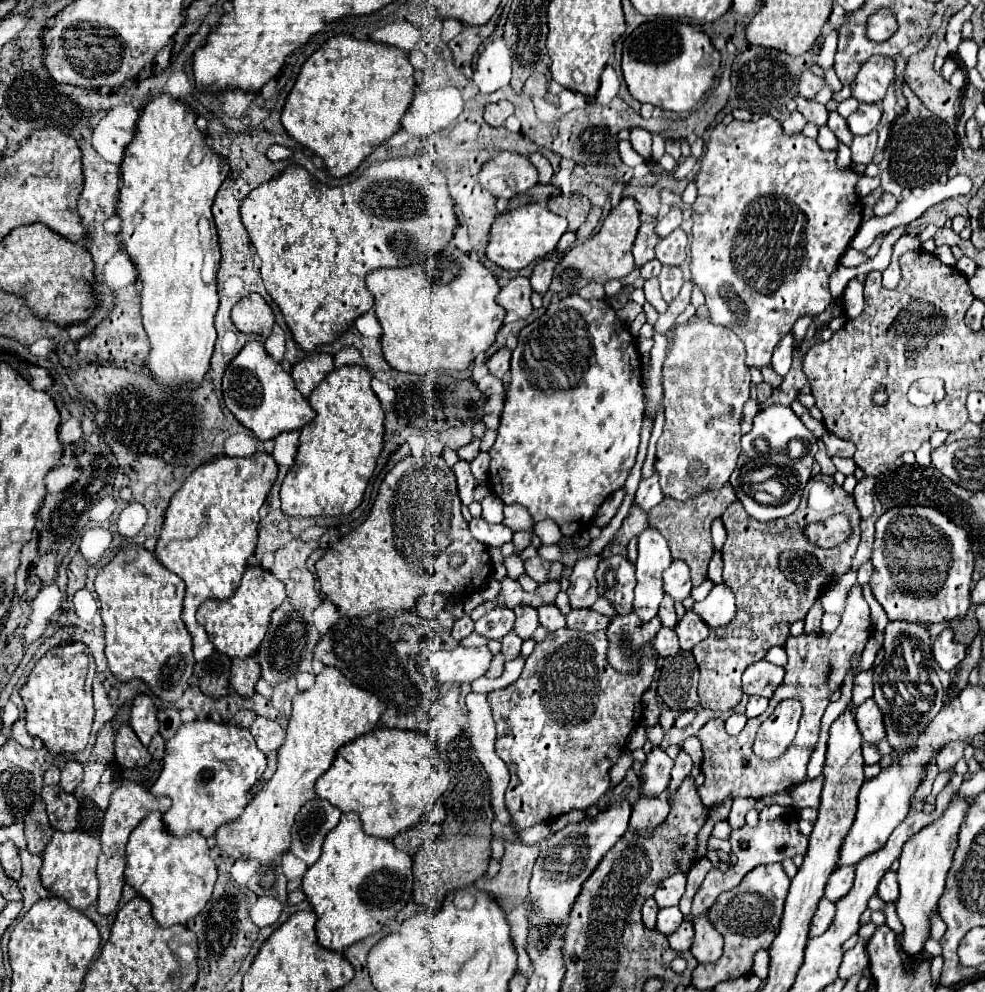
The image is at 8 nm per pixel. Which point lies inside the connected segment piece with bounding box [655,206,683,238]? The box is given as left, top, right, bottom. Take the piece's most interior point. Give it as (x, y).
(671, 220)

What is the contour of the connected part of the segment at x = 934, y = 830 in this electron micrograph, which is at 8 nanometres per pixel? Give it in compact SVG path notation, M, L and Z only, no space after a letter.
M953 796L953 802L945 810L945 814L925 826L921 832L917 832L905 846L899 858L899 870L897 870L897 880L899 880L899 898L895 902L897 916L903 924L903 934L901 934L901 950L909 958L917 958L925 950L925 942L931 936L931 916L937 910L937 900L943 894L945 888L945 876L947 870L951 868L951 860L957 848L957 832L959 826L963 824L967 816L969 804L961 800L959 796Z

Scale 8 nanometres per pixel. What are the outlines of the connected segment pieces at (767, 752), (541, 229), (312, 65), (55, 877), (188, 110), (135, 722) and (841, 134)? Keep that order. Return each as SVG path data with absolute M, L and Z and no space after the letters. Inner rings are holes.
M783 700L773 714L759 726L755 738L755 754L763 760L777 760L797 734L801 718L801 704L797 700Z
M527 204L519 210L499 214L495 218L491 228L491 240L485 248L485 256L503 270L519 272L533 260L545 258L549 252L553 252L565 230L567 230L567 220L563 216L557 216L539 204Z
M335 36L327 40L301 68L295 86L291 88L281 112L281 124L285 132L307 146L315 156L325 162L325 170L331 178L343 178L357 170L357 166L387 138L401 128L401 118L407 112L415 92L415 68L409 56L387 44L355 40L349 36Z
M73 830L73 832L55 832L51 842L45 848L43 854L43 866L41 866L41 884L57 898L63 898L71 908L85 910L87 906L97 902L97 856L101 852L101 842L95 836L89 836L87 832Z
M161 94L143 108L135 138L125 148L121 164L121 192L117 214L123 220L123 250L135 262L139 280L143 284L141 316L145 332L149 334L153 346L145 364L153 372L155 380L169 388L179 384L201 384L205 372L209 370L209 360L217 338L213 318L219 306L219 244L211 204L227 174L227 160L205 144L205 134L195 126L195 112L189 104L175 100L169 94Z
M139 694L133 700L133 708L131 708L131 720L129 720L133 732L137 734L137 738L141 740L143 746L149 746L151 738L159 732L159 724L157 724L157 708L151 702L149 696Z
M831 112L831 114L829 114L827 126L829 126L829 128L831 128L831 132L837 136L837 140L839 140L839 142L843 142L845 146L849 146L849 144L851 144L853 134L849 132L845 118L841 118L837 112Z

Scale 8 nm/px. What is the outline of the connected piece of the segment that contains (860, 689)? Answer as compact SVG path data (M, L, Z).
M871 670L861 672L855 678L855 682L853 682L853 702L855 702L855 706L863 704L867 698L873 696L873 682L871 682L871 678L873 678Z

